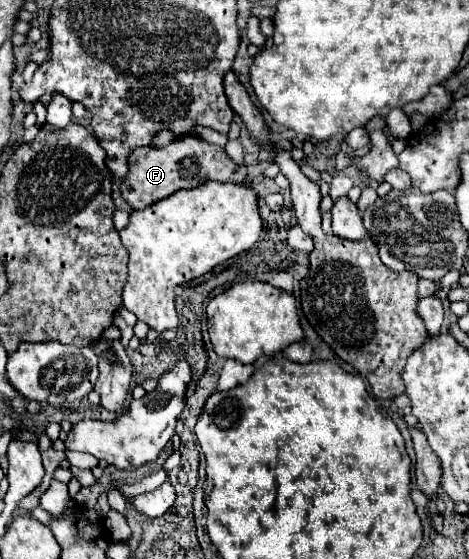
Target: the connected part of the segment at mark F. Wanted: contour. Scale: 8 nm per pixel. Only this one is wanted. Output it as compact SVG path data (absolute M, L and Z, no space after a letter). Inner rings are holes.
M195 135L177 137L167 147L139 147L129 157L129 177L121 181L121 195L133 209L145 209L175 191L193 189L205 181L243 183L247 177L245 165L237 165L227 157L223 147L211 145Z

